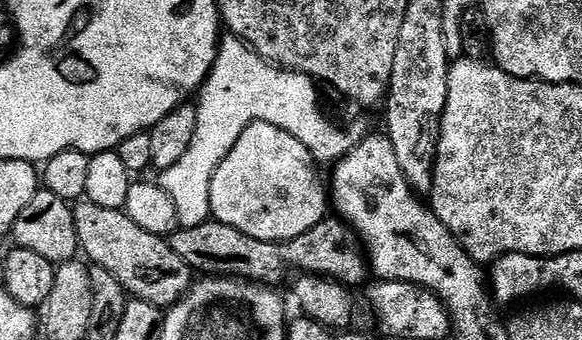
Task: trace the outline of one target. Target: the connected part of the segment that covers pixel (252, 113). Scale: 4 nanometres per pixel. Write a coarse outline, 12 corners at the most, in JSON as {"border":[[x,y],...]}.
{"border":[[221,38],[186,153],[159,172],[180,227],[209,222],[215,171],[254,122],[335,165],[365,138],[315,79]]}

